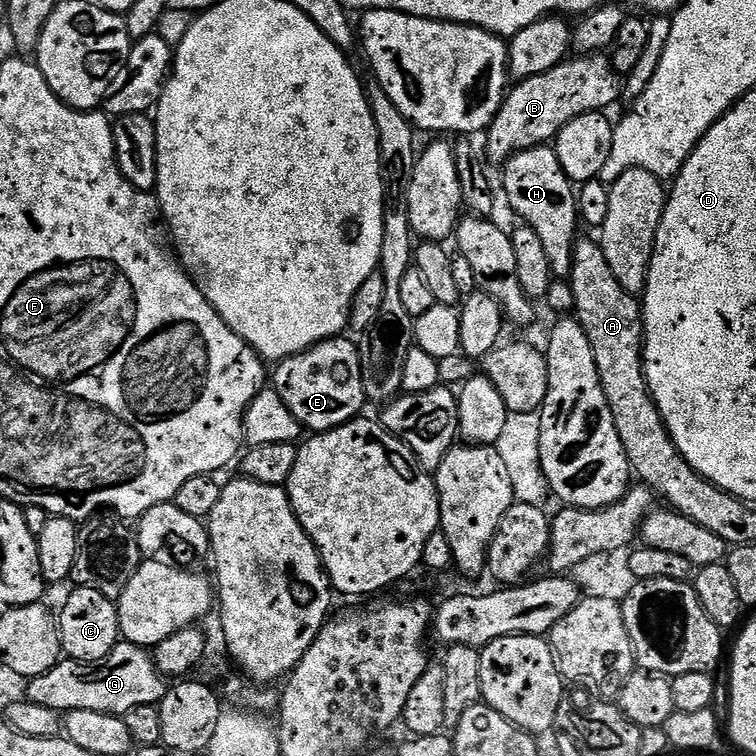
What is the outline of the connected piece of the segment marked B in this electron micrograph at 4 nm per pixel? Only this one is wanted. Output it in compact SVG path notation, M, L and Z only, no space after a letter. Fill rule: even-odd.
M607 55L566 58L561 64L554 66L554 70L546 70L546 74L519 81L505 95L502 106L486 133L487 159L500 166L523 148L547 145L555 141L566 122L587 112L604 112L616 99L619 101L621 96L621 77L613 70L612 61Z

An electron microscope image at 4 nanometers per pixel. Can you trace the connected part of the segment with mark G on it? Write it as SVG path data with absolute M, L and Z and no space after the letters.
M117 642L114 650L110 650L110 654L104 660L93 664L87 664L81 660L61 659L60 663L46 670L46 674L31 677L27 684L26 698L30 702L38 702L38 706L50 706L50 710L61 714L74 710L98 710L98 714L110 714L121 718L130 710L134 710L134 706L159 705L166 691L166 677L156 669L151 651L141 648L139 644L127 642Z

